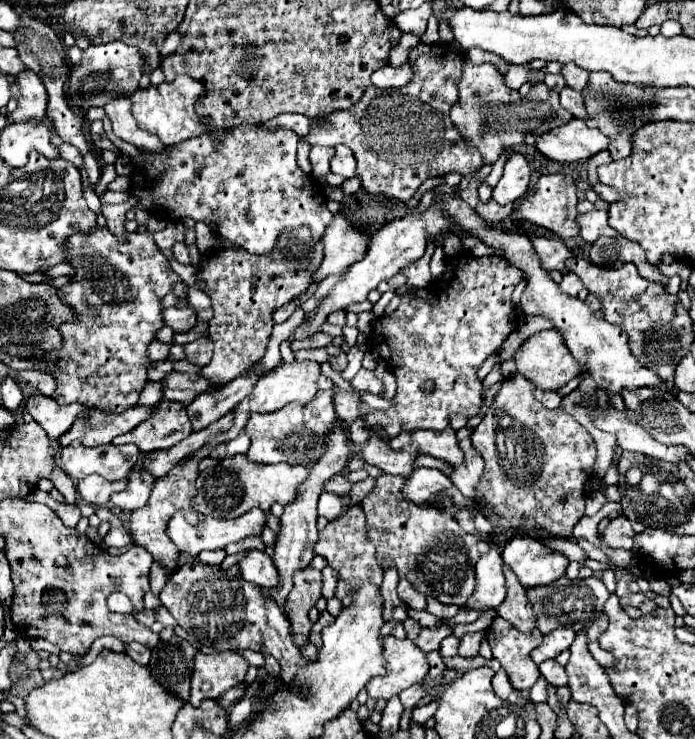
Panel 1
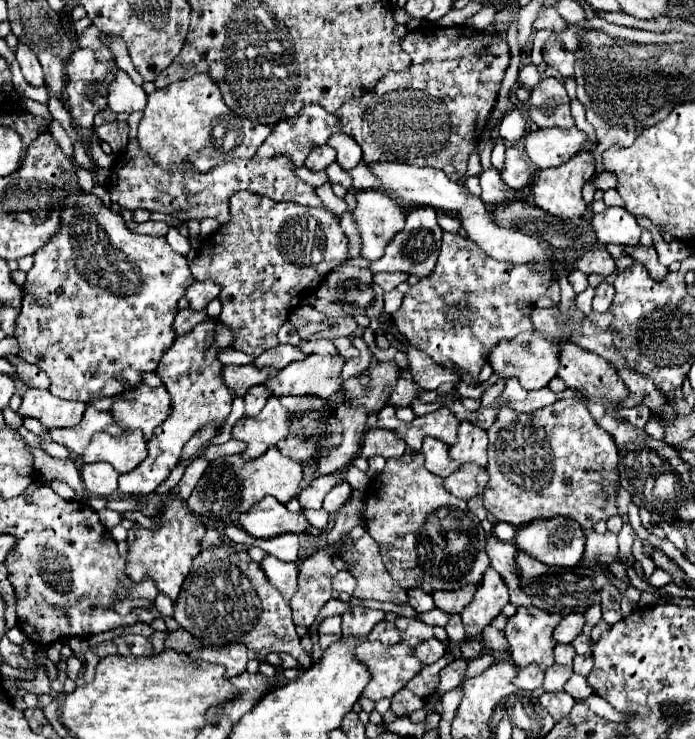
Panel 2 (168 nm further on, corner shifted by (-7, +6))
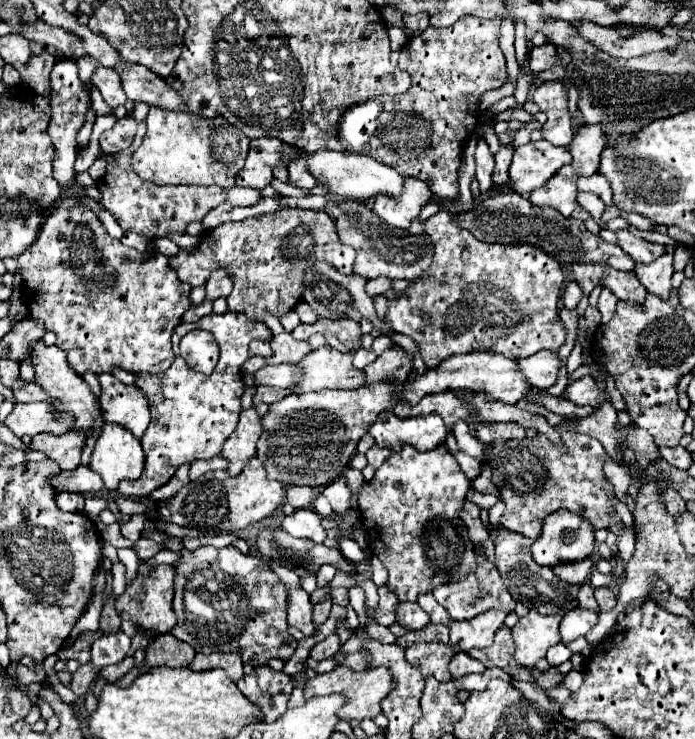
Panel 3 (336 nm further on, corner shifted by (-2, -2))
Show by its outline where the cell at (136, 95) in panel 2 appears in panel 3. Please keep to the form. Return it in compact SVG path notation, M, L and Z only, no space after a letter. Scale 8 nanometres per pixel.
M99 66L99 68L93 72L91 82L99 88L103 100L105 100L111 108L123 106L123 104L127 102L127 96L125 96L125 92L123 92L123 88L121 88L121 80L119 80L119 76L117 76L115 70Z

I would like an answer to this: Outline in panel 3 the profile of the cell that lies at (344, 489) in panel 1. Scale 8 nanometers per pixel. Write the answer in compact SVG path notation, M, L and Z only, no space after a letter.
M287 486L285 496L295 510L301 510L301 508L311 508L317 492L309 486Z

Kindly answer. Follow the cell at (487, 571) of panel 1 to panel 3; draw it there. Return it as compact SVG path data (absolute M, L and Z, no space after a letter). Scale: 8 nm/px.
M491 610L483 612L471 620L453 622L451 630L451 644L461 648L463 652L469 652L471 648L485 648L493 644L495 630L503 624L507 612L503 610Z

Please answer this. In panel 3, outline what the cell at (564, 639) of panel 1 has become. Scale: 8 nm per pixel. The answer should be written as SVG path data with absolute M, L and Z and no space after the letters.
M575 608L575 610L567 612L567 616L563 616L561 628L559 628L561 642L567 644L567 642L577 640L579 636L585 636L595 624L597 624L597 614L591 610Z

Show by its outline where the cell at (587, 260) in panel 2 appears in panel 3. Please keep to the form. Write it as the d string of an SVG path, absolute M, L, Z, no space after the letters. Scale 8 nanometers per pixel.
M609 268L607 276L601 280L601 286L611 290L619 300L627 300L631 304L641 304L647 294L633 272L621 272L615 268Z

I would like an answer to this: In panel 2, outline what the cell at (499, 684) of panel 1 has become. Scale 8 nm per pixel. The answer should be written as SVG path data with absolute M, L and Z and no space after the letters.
M536 664L520 668L514 680L514 684L522 690L536 690L542 686L542 682L544 682L544 670L540 670Z

